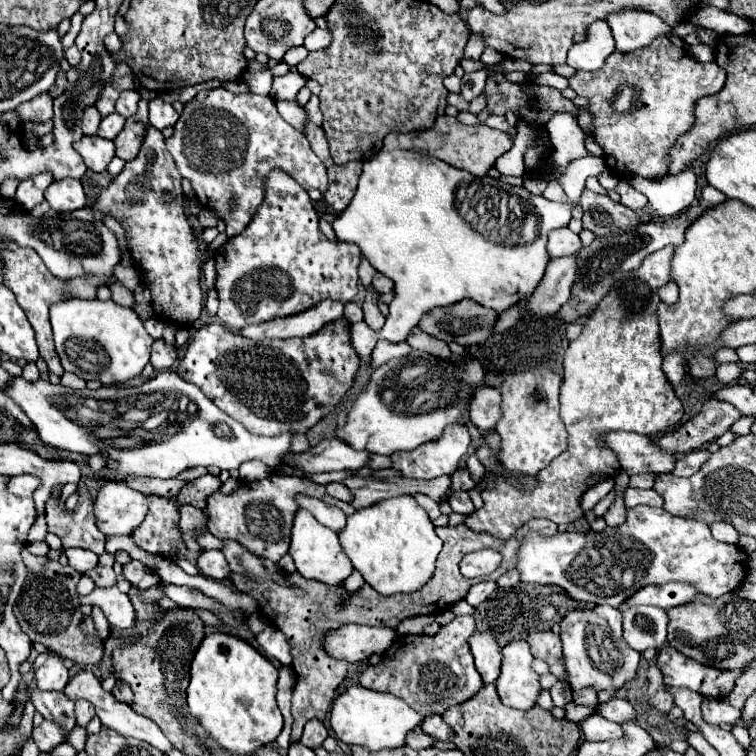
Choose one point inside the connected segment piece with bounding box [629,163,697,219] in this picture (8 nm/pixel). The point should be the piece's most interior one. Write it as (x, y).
(674, 193)

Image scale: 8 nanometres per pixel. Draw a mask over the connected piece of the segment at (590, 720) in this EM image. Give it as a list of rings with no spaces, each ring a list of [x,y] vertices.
[[[597,711],[591,717],[587,717],[585,721],[581,721],[581,731],[583,731],[587,741],[607,741],[611,737],[621,737],[623,735],[621,725],[607,721]]]

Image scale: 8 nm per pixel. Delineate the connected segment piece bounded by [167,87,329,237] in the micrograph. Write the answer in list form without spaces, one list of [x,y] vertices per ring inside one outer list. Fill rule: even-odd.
[[[223,87],[199,91],[175,123],[175,133],[167,139],[179,173],[189,179],[199,203],[225,219],[227,237],[239,235],[259,203],[263,201],[263,177],[269,169],[281,167],[299,181],[303,189],[327,189],[327,169],[313,153],[307,137],[291,127],[275,109],[275,101],[267,95],[241,93],[235,95]],[[237,197],[235,211],[225,207],[225,199]]]

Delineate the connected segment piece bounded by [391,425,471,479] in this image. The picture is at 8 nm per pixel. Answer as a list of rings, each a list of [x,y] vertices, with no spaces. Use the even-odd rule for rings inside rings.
[[[453,425],[443,433],[439,441],[419,445],[411,451],[393,453],[393,467],[399,469],[405,477],[413,479],[433,479],[441,475],[453,475],[461,457],[467,453],[471,443],[469,431],[465,425]]]

